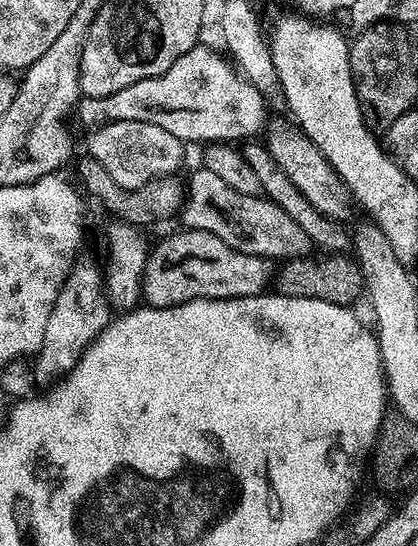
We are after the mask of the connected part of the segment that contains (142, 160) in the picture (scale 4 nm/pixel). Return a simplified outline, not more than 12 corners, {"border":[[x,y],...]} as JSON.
{"border":[[149,122],[94,129],[86,151],[117,186],[178,173],[184,141]]}

